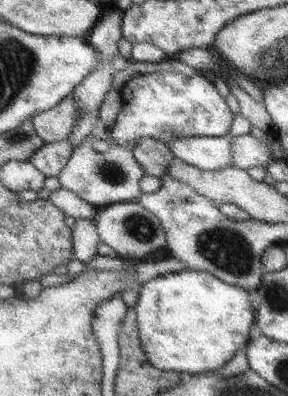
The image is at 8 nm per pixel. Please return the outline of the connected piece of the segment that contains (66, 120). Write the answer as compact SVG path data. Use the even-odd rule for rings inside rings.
M72 94L66 96L55 106L45 112L40 112L32 118L37 136L43 139L44 144L61 142L72 133L76 123L78 110Z

